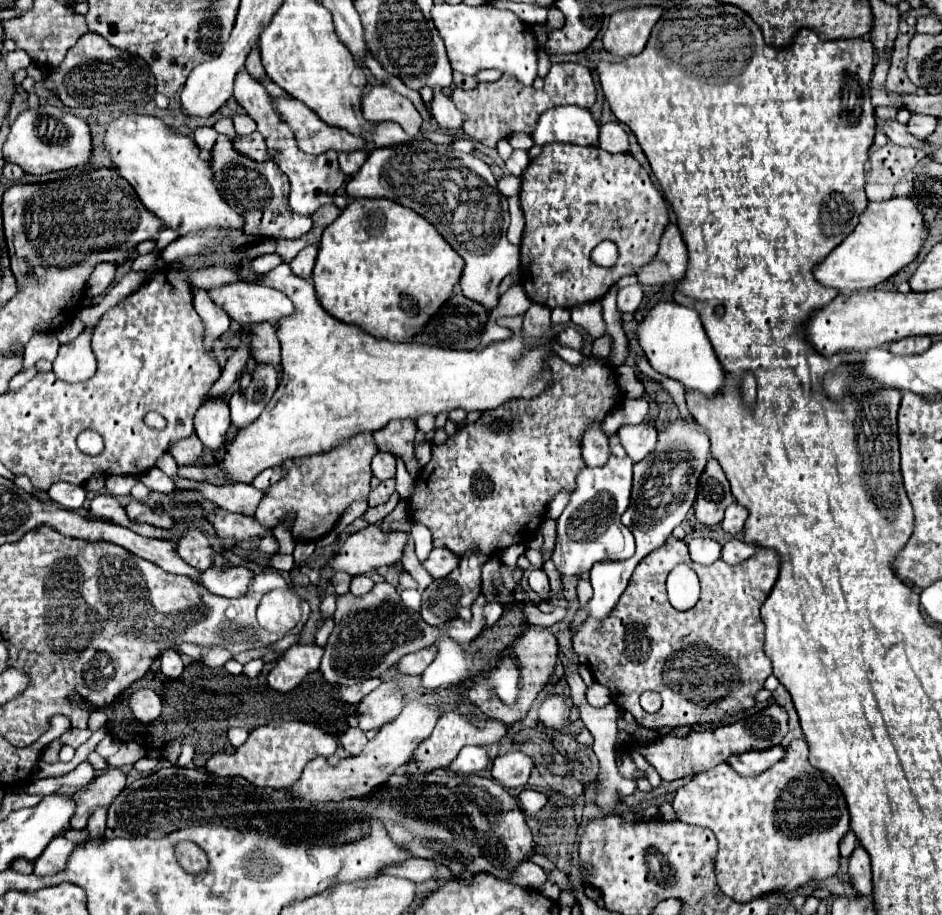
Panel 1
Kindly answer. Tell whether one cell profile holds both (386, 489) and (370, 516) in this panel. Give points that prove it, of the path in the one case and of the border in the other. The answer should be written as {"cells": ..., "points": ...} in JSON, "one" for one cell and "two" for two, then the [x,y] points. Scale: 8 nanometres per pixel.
{"cells":"two","points":[[369,508],[375,508],[379,505],[387,504],[389,502],[389,499],[396,492]]}

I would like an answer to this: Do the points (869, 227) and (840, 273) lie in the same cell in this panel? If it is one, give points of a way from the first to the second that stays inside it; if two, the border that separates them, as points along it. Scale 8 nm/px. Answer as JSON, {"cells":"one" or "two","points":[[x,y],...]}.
{"cells":"one","points":[[859,254]]}

